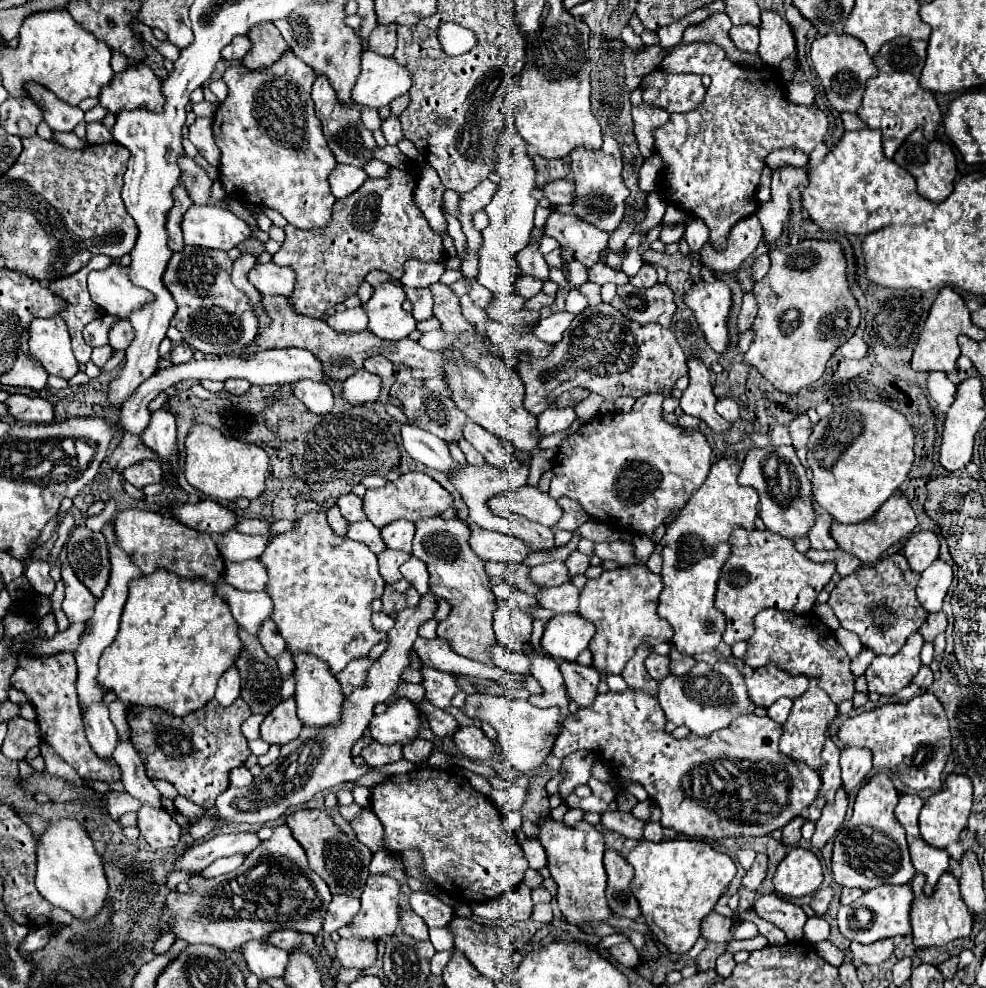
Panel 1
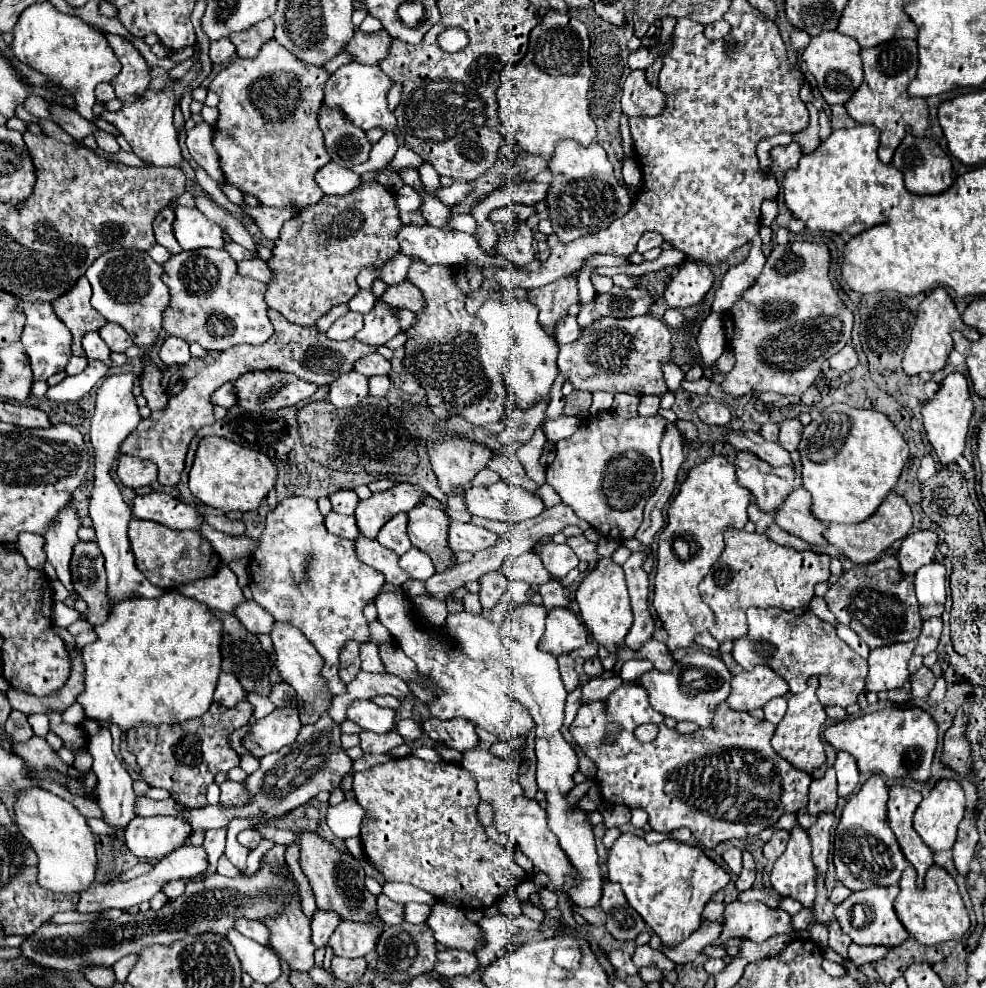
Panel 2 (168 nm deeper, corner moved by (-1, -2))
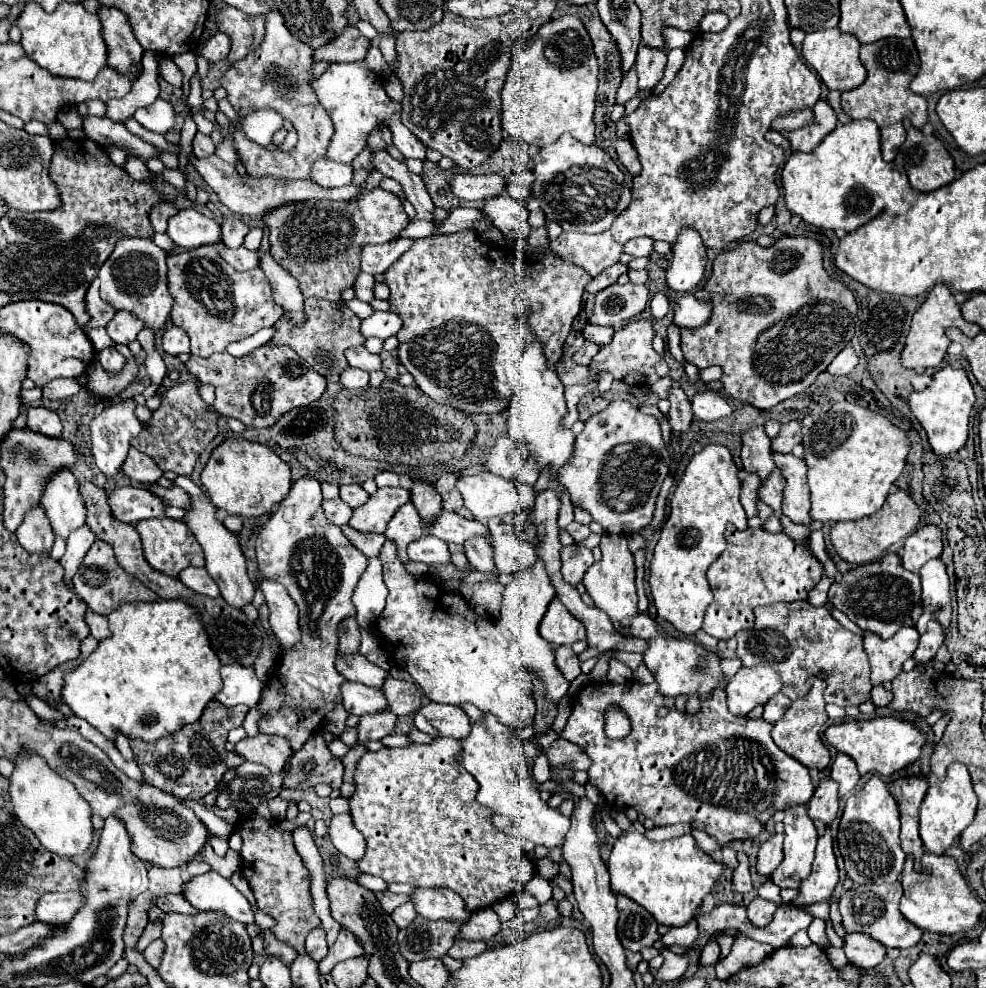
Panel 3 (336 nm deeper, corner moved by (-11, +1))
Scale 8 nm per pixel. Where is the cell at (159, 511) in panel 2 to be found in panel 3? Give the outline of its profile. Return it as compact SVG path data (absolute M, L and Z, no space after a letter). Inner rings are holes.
M135 486L115 488L111 492L109 502L113 518L127 524L135 524L147 518L159 518L165 514L163 500L147 488L135 488Z

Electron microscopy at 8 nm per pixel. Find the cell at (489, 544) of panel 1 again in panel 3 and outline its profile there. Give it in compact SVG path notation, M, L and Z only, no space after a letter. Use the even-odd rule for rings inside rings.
M441 512L433 524L427 524L429 534L445 540L445 542L455 542L455 544L465 544L467 538L483 536L491 540L491 532L487 530L485 524L467 520L455 512Z

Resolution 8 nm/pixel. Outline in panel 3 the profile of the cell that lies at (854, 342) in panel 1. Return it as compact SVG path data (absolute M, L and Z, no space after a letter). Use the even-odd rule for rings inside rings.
M845 346L837 356L835 356L835 360L829 364L829 372L831 374L849 374L855 366L859 364L859 356L855 354L855 350L851 348L851 346Z

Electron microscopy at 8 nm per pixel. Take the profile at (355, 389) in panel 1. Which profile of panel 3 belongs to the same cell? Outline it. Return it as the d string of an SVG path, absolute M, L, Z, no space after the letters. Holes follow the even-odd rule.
M347 368L341 374L341 384L343 388L349 388L349 390L363 390L369 386L369 372L359 368Z

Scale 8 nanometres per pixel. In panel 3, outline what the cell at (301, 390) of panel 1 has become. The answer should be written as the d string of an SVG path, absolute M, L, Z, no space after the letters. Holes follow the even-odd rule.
M263 344L243 358L233 358L227 352L211 354L209 358L191 356L187 362L189 372L203 384L211 384L217 390L213 408L219 414L233 416L245 426L273 426L279 416L291 408L307 406L325 392L325 378L319 376L303 358L299 358L289 346Z

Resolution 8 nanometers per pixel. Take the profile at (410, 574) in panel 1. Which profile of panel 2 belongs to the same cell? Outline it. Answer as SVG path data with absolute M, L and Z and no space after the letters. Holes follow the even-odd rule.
M411 547L405 555L401 555L399 565L413 579L421 579L421 581L427 581L435 573L435 565L433 565L431 557L427 553L423 553L421 549L417 549L417 547Z

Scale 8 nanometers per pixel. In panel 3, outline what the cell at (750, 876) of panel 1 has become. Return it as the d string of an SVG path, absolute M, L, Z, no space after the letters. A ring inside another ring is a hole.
M737 852L739 856L739 866L733 872L733 888L737 892L749 892L753 890L753 880L751 880L751 872L749 872L749 858L745 852Z

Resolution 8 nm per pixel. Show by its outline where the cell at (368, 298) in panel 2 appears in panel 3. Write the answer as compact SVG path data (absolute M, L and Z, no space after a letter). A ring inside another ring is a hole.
M361 272L359 278L357 278L357 282L355 282L355 286L353 286L355 296L357 296L359 300L363 300L363 302L371 302L371 300L375 298L375 294L373 294L373 286L375 286L373 276Z

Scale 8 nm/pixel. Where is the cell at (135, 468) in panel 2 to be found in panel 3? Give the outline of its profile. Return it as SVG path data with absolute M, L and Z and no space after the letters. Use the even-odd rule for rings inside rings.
M135 448L129 450L129 454L123 462L123 474L131 480L141 482L141 484L155 484L163 476L163 472L155 464L155 460Z

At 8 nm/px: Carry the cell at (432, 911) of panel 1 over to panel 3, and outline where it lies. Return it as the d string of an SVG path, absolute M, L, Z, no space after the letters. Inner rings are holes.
M407 902L407 904L399 906L399 908L395 910L395 914L391 914L391 918L395 920L395 924L397 924L399 928L409 926L417 916L419 916L419 914L417 914L417 910L411 906L411 902Z

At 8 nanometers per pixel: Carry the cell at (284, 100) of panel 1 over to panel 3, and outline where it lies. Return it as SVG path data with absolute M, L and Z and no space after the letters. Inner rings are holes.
M273 8L271 14L267 14L265 22L265 38L259 44L257 50L247 54L243 60L235 62L221 78L221 86L227 90L227 100L233 104L237 114L245 118L245 114L251 114L255 110L273 108L279 110L283 120L289 120L293 128L299 134L299 142L293 150L281 152L281 150L263 150L261 146L255 146L247 136L243 136L243 130L239 126L235 128L235 148L245 164L245 170L251 176L275 176L275 178L305 178L311 180L311 166L315 160L327 156L327 146L331 142L331 134L335 132L331 116L319 106L319 98L315 90L311 90L311 68L313 68L313 50L297 42L289 30L285 28L283 16Z

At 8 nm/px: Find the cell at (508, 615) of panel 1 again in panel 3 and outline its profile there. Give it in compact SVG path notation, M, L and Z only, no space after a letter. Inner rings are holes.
M471 538L465 544L465 556L467 560L473 564L475 570L489 574L485 580L493 582L499 578L499 570L495 566L493 554L491 554L491 544L487 542L487 538Z

